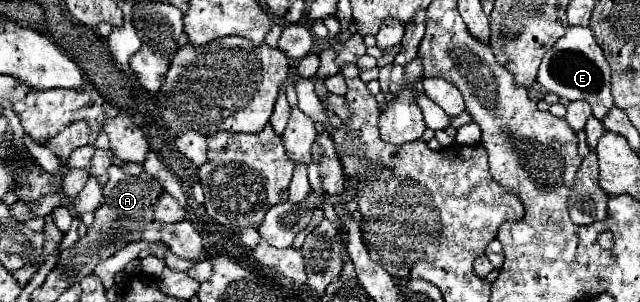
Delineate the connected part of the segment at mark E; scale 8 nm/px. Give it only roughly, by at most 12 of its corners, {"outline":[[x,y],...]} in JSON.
{"outline":[[570,26],[544,54],[536,80],[588,102],[614,108],[610,66],[590,28]]}

